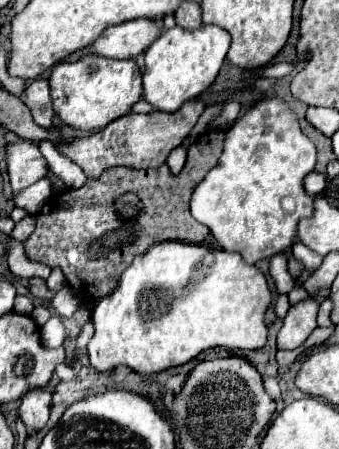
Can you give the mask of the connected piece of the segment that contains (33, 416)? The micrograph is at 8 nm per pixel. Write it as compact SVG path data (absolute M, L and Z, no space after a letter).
M33 389L21 397L19 417L27 429L41 431L49 419L51 411L51 393L47 389Z

